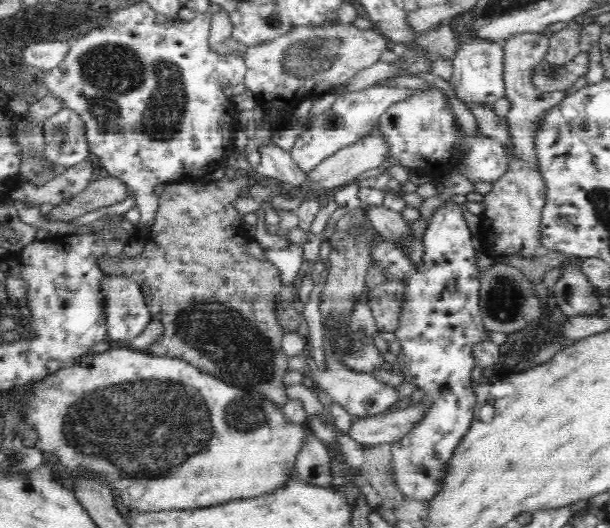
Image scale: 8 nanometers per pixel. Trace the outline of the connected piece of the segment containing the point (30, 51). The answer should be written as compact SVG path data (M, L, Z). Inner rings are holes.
M54 40L52 42L36 42L28 44L23 49L25 64L34 66L38 70L52 70L58 66L69 51L68 40Z

